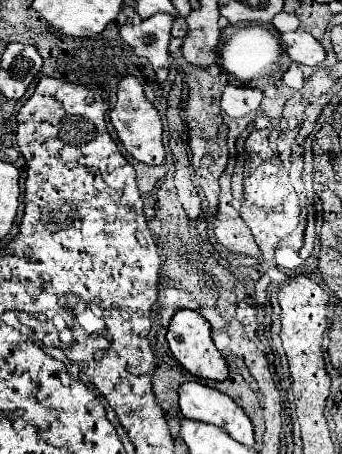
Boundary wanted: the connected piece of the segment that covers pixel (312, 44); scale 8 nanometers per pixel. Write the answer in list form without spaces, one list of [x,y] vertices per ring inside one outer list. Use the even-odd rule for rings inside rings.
[[[293,31],[293,33],[285,33],[281,35],[283,39],[283,47],[287,51],[287,55],[301,65],[319,65],[325,59],[325,49],[323,45],[307,31]]]

